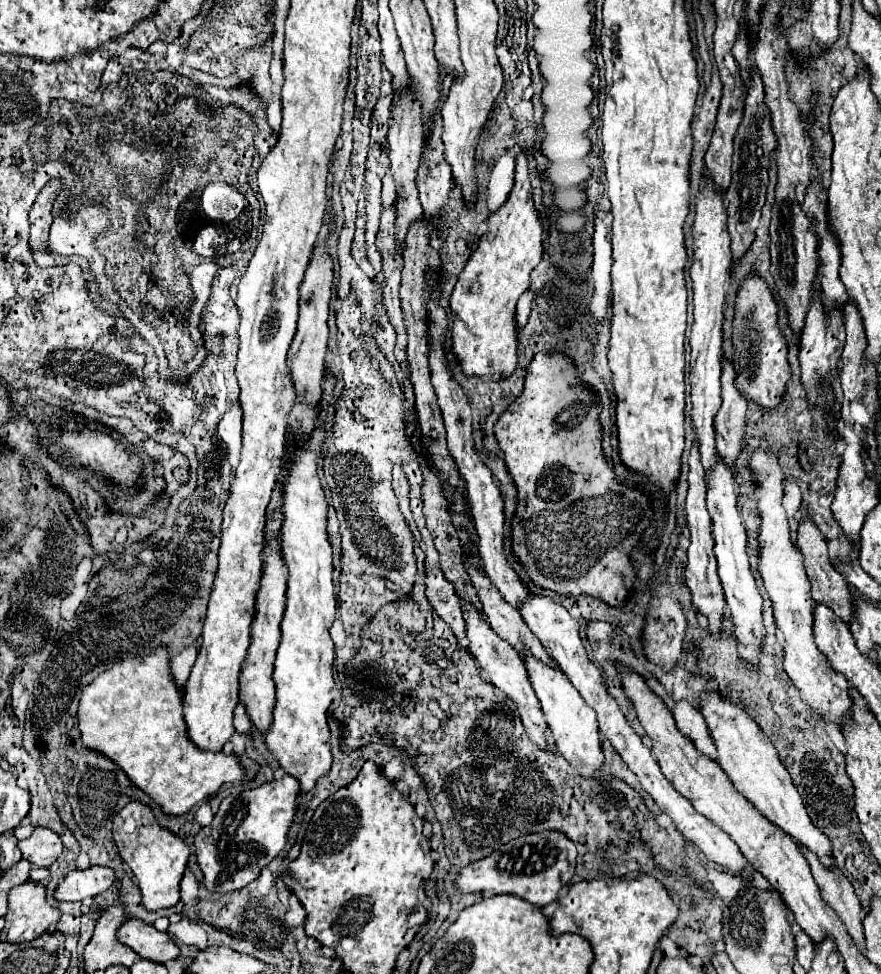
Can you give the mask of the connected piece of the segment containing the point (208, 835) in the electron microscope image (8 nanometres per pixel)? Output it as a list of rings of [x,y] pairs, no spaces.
[[[292,776],[268,782],[256,790],[244,790],[238,796],[230,794],[222,800],[210,826],[204,826],[194,836],[198,866],[204,874],[208,892],[234,892],[256,880],[260,870],[270,864],[286,846],[288,828],[294,822],[298,806],[298,782]]]

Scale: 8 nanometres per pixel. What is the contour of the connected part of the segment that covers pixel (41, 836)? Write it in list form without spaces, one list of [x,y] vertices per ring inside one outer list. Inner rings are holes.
[[[36,828],[30,838],[18,844],[22,858],[30,860],[34,868],[48,868],[62,852],[62,842],[50,828]]]

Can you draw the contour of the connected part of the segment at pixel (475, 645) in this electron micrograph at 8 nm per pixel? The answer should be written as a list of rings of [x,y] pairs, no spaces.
[[[462,602],[462,610],[464,610],[464,620],[466,620],[466,632],[468,632],[468,640],[470,640],[470,652],[474,654],[474,658],[480,662],[482,666],[482,676],[486,678],[486,682],[494,684],[498,690],[502,690],[514,704],[518,710],[518,718],[522,720],[522,726],[526,730],[526,734],[530,736],[530,740],[542,748],[542,750],[550,750],[548,746],[548,734],[546,734],[546,720],[542,716],[538,698],[530,686],[530,680],[526,676],[526,668],[522,664],[522,658],[516,654],[516,650],[502,640],[492,628],[490,624],[486,624],[486,620],[482,620],[482,616],[476,612],[476,608],[470,602]]]

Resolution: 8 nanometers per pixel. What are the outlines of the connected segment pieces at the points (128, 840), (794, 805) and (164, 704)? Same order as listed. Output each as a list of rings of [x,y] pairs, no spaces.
[[[130,802],[116,814],[112,824],[112,838],[120,858],[130,866],[132,876],[138,882],[144,908],[148,912],[156,912],[160,908],[176,906],[180,900],[180,880],[190,856],[188,846],[176,834],[160,828],[154,812],[140,802]]]
[[[706,690],[702,692],[702,710],[700,712],[708,724],[710,736],[718,750],[720,768],[728,774],[734,788],[742,796],[746,796],[748,802],[752,802],[762,816],[766,816],[774,826],[778,826],[784,834],[788,834],[796,844],[814,852],[818,860],[822,862],[822,866],[830,870],[836,868],[830,840],[808,818],[802,798],[798,790],[794,788],[790,774],[782,766],[772,740],[768,740],[768,736],[758,728],[758,724],[750,716],[746,716],[746,710],[738,704],[732,704],[730,700],[720,698],[718,692]]]
[[[164,646],[146,656],[120,660],[110,670],[102,672],[94,682],[90,682],[80,698],[78,728],[84,748],[114,760],[126,772],[130,782],[148,794],[162,808],[162,812],[170,816],[186,814],[192,806],[214,796],[220,786],[240,782],[244,778],[244,770],[234,754],[224,756],[222,752],[204,752],[190,744],[182,716],[182,696],[170,678],[170,658]]]

